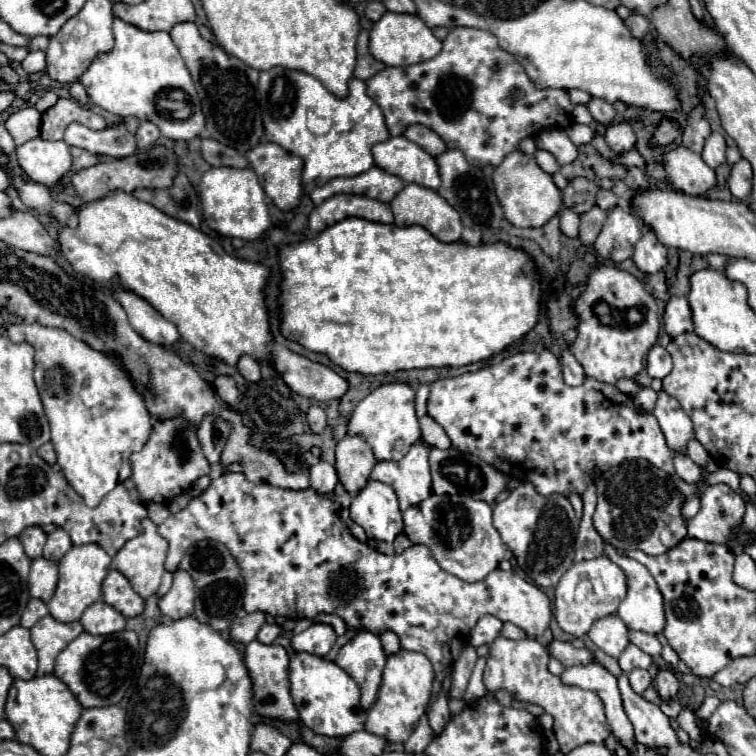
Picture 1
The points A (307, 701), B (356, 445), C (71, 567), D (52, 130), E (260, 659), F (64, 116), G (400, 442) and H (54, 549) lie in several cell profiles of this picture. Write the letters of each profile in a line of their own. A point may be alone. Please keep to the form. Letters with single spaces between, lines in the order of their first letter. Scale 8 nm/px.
A
B
C
D F
E
G
H

